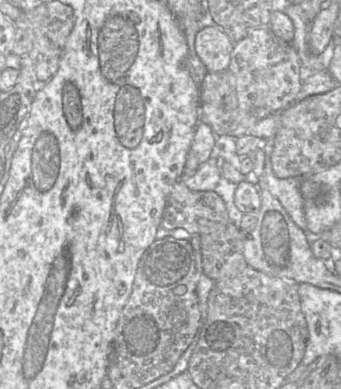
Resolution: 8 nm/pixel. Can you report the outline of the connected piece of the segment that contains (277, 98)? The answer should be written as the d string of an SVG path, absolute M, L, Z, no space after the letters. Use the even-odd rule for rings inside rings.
M269 26L251 30L234 44L228 72L233 78L237 107L228 134L244 136L261 119L291 106L302 87L302 64L291 43L278 38Z

